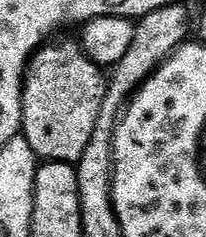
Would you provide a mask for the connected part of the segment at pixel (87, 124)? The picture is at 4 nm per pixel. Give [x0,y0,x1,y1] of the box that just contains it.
[21,40,108,165]

